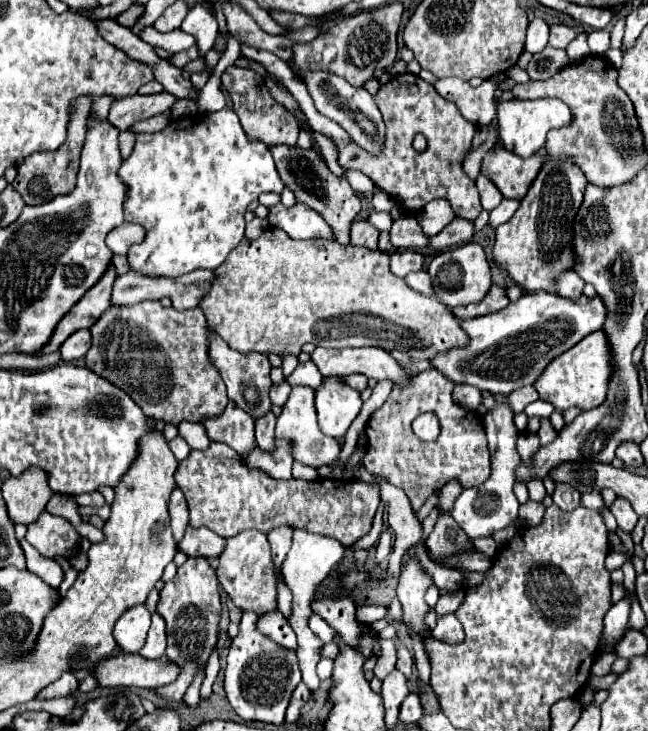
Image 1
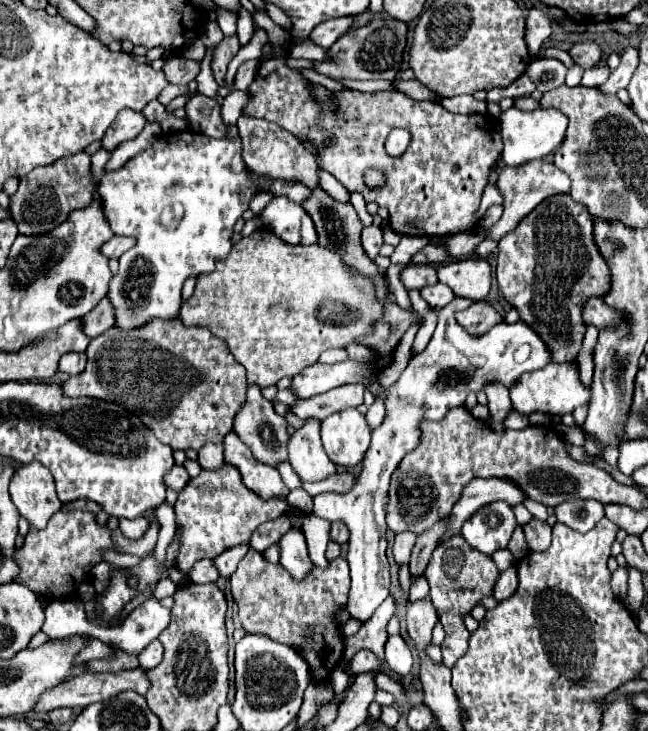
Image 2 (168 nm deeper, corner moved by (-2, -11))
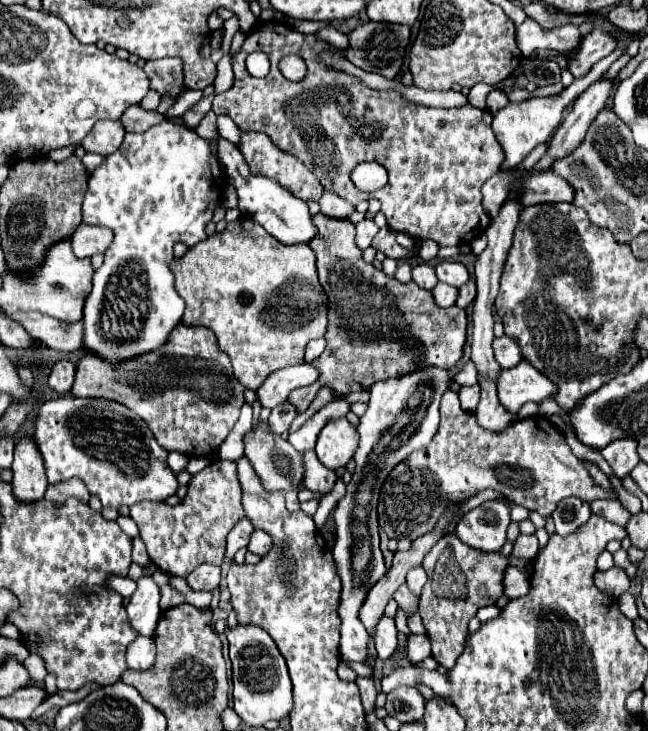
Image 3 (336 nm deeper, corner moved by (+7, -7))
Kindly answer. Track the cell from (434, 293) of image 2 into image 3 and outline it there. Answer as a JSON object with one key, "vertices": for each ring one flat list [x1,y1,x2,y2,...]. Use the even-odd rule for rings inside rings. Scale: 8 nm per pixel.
{"vertices":[[438,283,432,289,432,295,434,295,434,301,440,307,452,307,456,303,456,299,458,299,458,289,456,287,450,287,446,283]]}

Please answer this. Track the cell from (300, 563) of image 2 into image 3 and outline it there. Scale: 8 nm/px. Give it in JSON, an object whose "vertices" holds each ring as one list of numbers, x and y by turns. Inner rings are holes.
{"vertices":[[254,531,254,533,252,533,250,543,248,543,248,551,250,551,250,553,256,553,256,555,264,557,266,551,270,551,270,547,272,547,270,535,266,535,264,531]]}

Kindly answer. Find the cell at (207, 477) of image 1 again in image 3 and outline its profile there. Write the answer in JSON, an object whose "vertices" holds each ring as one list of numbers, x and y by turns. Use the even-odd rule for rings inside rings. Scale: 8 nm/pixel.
{"vertices":[[212,461,204,471,190,481,188,495,180,505,166,505,156,501,142,501,130,507,130,517,140,529,140,537,148,549,152,563,168,575,186,577,202,563,222,565,226,551,226,535,245,517,240,481,234,461]]}

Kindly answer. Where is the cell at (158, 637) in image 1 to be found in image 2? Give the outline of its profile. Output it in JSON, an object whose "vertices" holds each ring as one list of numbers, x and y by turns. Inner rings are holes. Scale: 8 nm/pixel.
{"vertices":[[159,639,151,641,151,643,139,653,139,665,145,667,145,669,153,669,161,659,163,659,163,645,159,643]]}

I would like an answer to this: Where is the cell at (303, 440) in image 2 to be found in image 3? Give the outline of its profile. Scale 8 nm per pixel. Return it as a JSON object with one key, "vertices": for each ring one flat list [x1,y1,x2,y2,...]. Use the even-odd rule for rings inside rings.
{"vertices":[[306,451,304,453,304,467,306,467,306,479,304,479,304,487,326,495,334,489,334,483,338,479,338,475,326,467,322,467,322,463,318,463,318,457,314,455,314,451]]}

